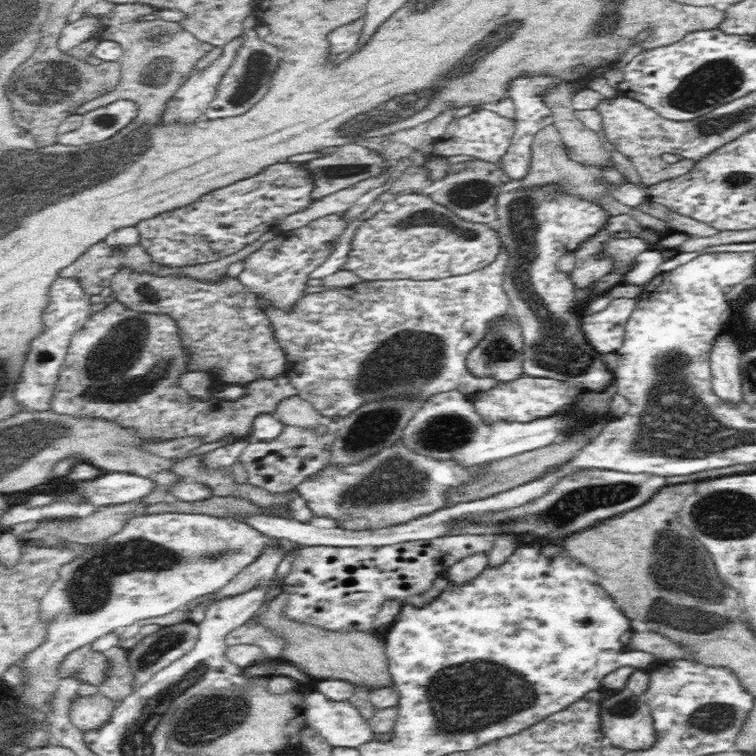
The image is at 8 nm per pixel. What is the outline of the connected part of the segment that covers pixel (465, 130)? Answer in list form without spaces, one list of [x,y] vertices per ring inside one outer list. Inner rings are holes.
[[[482,108],[478,112],[464,116],[464,118],[454,118],[454,122],[448,124],[446,134],[434,142],[432,154],[428,154],[428,156],[448,158],[448,156],[460,156],[462,154],[462,156],[472,156],[474,160],[494,162],[500,166],[500,156],[506,154],[508,146],[514,140],[514,134],[516,134],[516,120],[502,118],[500,114]]]

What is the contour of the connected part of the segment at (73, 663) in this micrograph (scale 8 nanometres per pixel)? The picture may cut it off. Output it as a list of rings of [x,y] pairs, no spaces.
[[[86,646],[86,648],[70,654],[60,668],[62,668],[60,672],[64,678],[74,674],[74,672],[80,672],[80,680],[84,684],[100,686],[106,678],[106,670],[110,668],[110,664],[108,664],[108,658],[104,654],[94,654],[90,650],[90,646]]]

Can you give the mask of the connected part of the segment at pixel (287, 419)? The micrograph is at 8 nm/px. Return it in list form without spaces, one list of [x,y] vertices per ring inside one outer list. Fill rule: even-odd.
[[[292,396],[292,398],[284,398],[278,402],[274,416],[284,424],[284,426],[324,426],[324,416],[314,408],[312,402],[302,400],[302,396]]]

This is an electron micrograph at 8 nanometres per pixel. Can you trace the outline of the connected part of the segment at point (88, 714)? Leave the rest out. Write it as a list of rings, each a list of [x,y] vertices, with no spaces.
[[[94,694],[94,696],[74,696],[70,704],[70,722],[84,734],[88,730],[98,730],[104,726],[114,710],[114,702],[106,698],[104,694]]]

